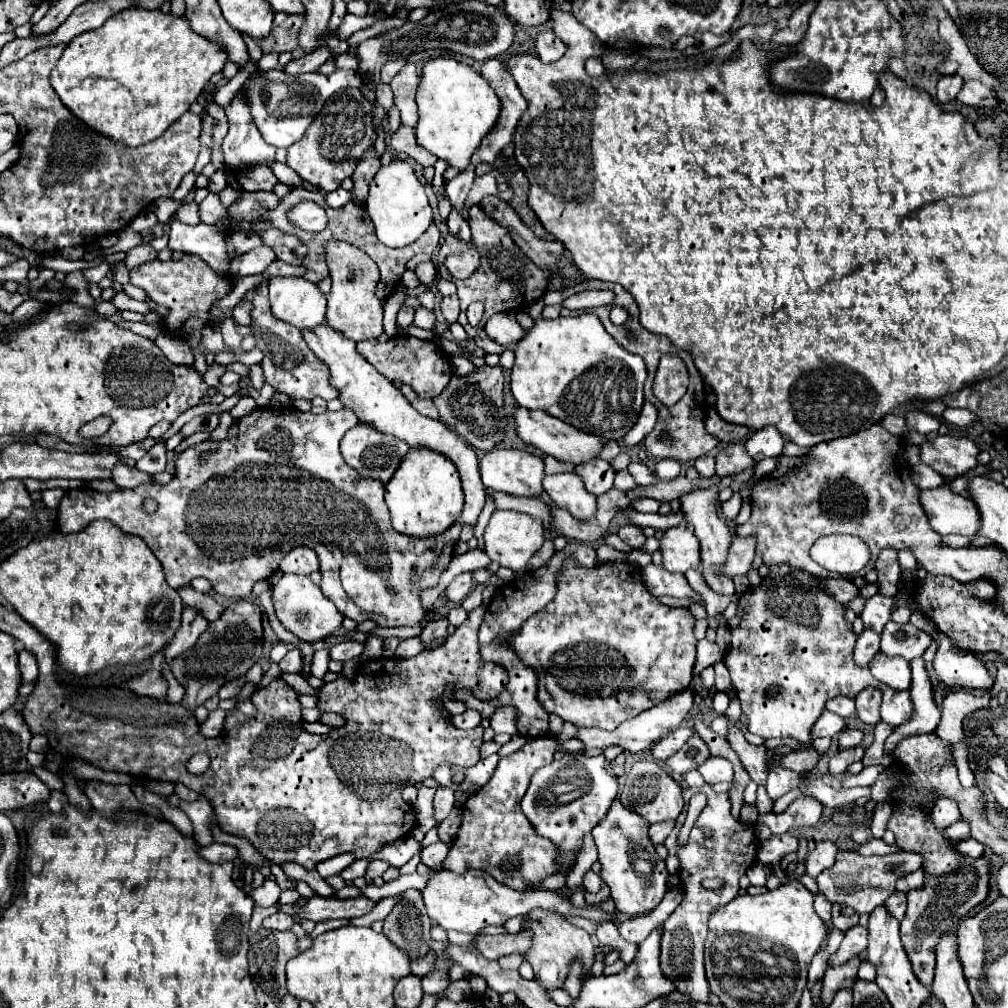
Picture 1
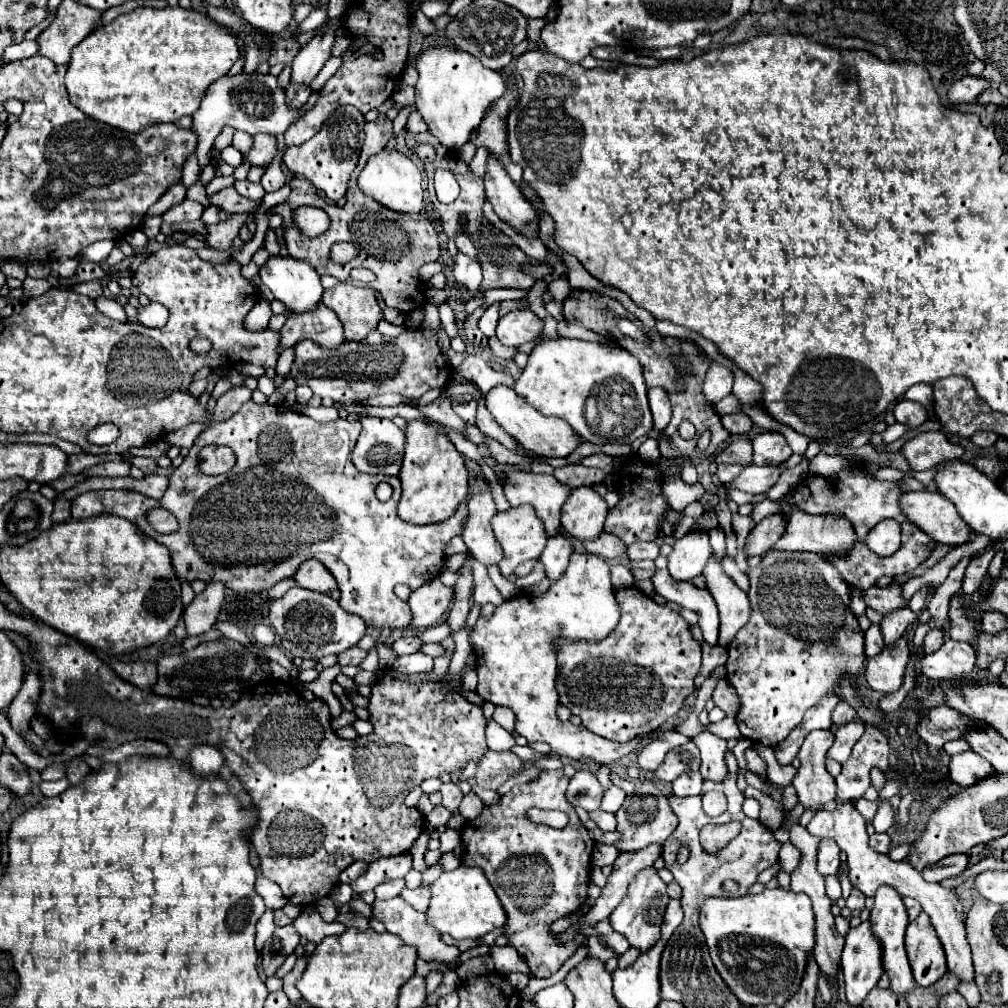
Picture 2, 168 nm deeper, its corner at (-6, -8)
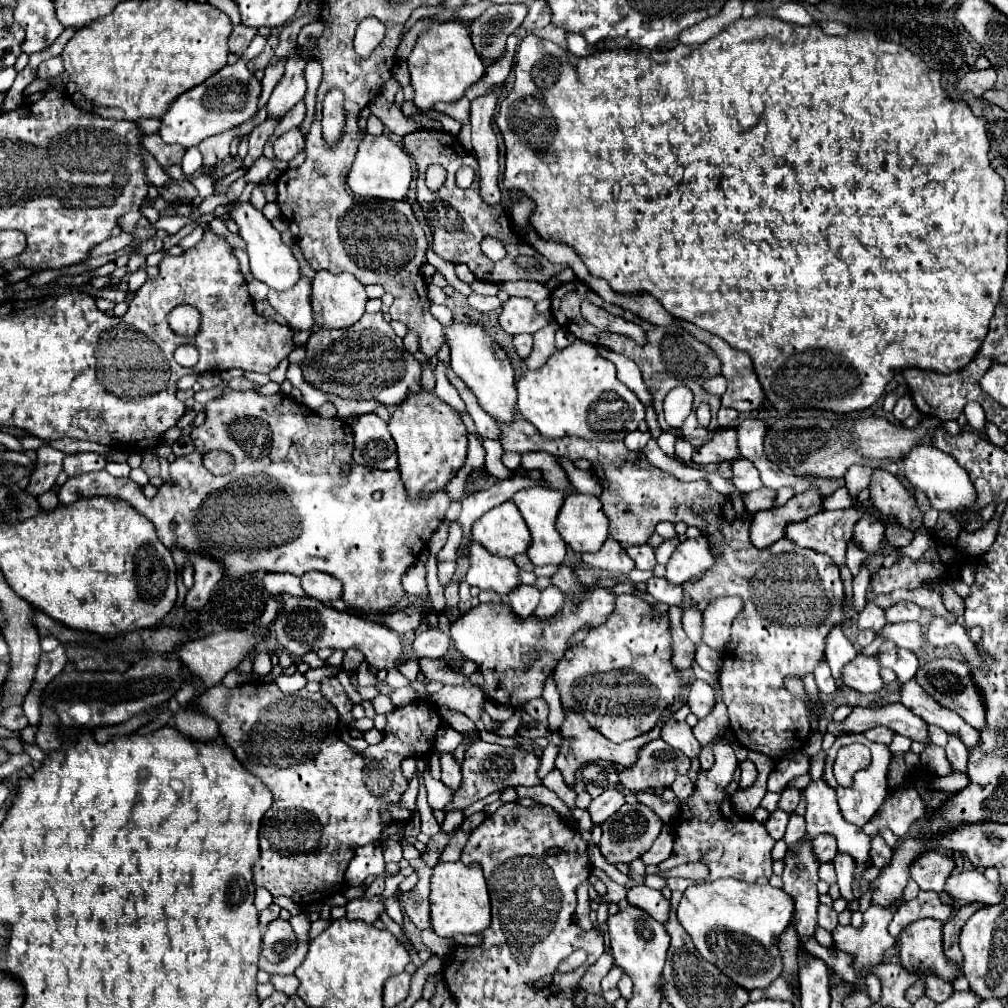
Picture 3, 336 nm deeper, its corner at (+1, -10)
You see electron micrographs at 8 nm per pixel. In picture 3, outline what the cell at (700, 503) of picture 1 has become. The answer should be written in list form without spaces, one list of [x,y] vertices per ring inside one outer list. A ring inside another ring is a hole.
[[[737,596],[715,598],[713,602],[709,602],[709,606],[703,612],[703,642],[709,648],[725,650],[731,638],[733,618],[737,618],[741,606],[743,602]]]

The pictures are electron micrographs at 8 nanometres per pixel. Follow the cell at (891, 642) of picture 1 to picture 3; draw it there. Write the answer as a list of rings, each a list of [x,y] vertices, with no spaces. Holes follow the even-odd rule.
[[[933,618],[927,632],[925,632],[925,640],[929,646],[949,646],[949,644],[955,644],[959,646],[961,654],[963,654],[966,662],[973,670],[983,670],[984,665],[979,660],[979,654],[977,654],[977,648],[973,644],[973,640],[967,636],[967,632],[961,628],[961,624],[951,624],[947,622],[945,618]]]

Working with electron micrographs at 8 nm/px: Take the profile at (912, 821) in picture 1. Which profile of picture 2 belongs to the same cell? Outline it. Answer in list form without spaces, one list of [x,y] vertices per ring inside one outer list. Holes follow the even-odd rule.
[[[924,912],[906,928],[906,952],[918,986],[932,986],[948,970],[938,934]]]

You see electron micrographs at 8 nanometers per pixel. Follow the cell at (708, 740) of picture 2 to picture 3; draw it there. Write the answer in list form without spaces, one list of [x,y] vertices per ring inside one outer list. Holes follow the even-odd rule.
[[[669,718],[661,728],[661,740],[665,740],[669,746],[681,750],[691,760],[697,758],[701,752],[701,744],[693,736],[687,722],[675,722]]]

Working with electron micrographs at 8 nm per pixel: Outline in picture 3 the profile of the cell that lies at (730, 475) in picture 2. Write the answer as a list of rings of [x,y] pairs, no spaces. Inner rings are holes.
[[[737,458],[733,462],[733,484],[741,492],[759,490],[763,486],[757,468],[751,462],[747,462],[745,458]]]

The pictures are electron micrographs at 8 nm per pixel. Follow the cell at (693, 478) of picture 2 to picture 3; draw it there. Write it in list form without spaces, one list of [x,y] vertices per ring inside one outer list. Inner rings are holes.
[[[663,432],[659,438],[657,438],[657,444],[659,448],[669,456],[669,458],[675,458],[675,436],[671,432]]]

